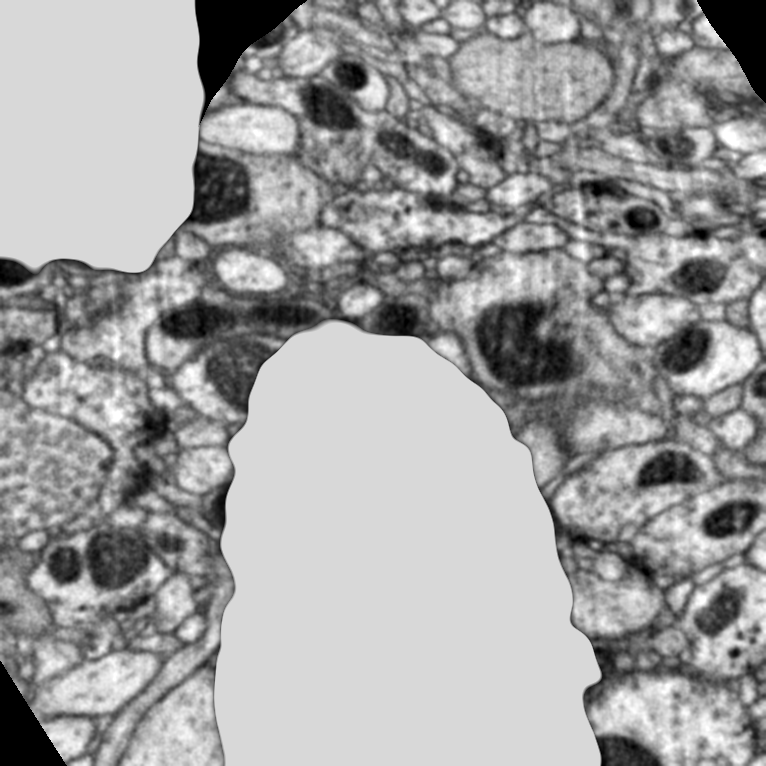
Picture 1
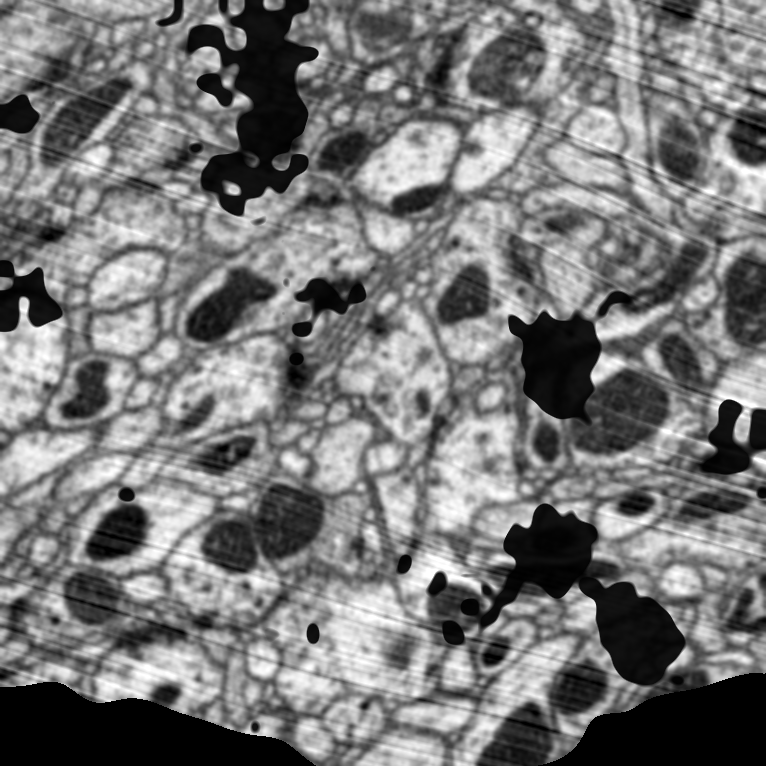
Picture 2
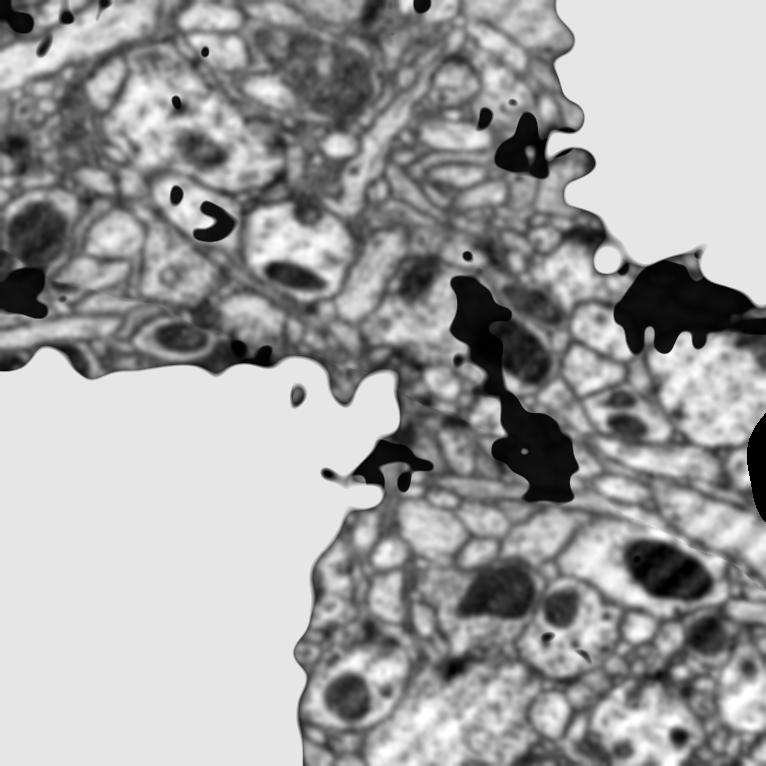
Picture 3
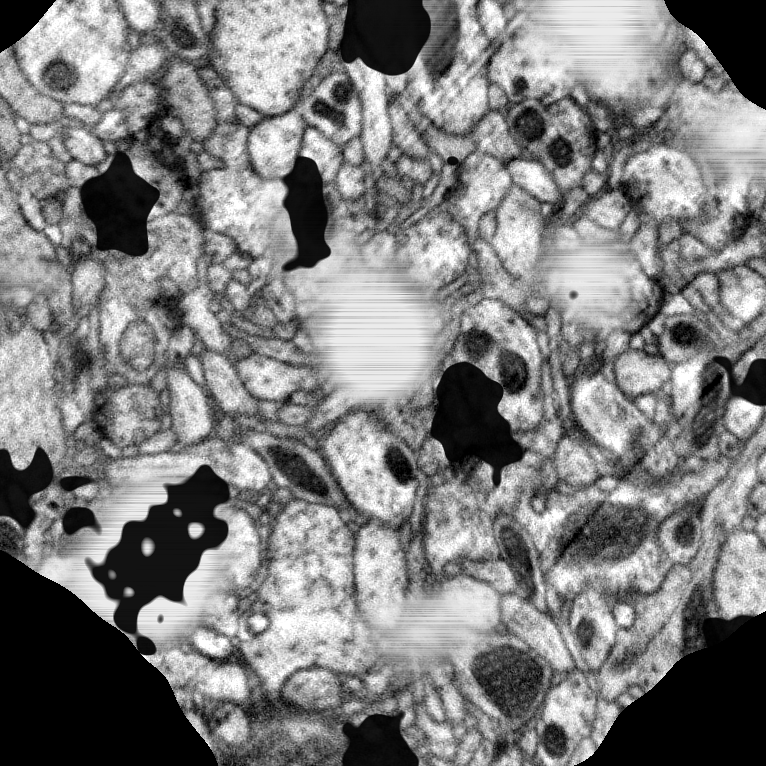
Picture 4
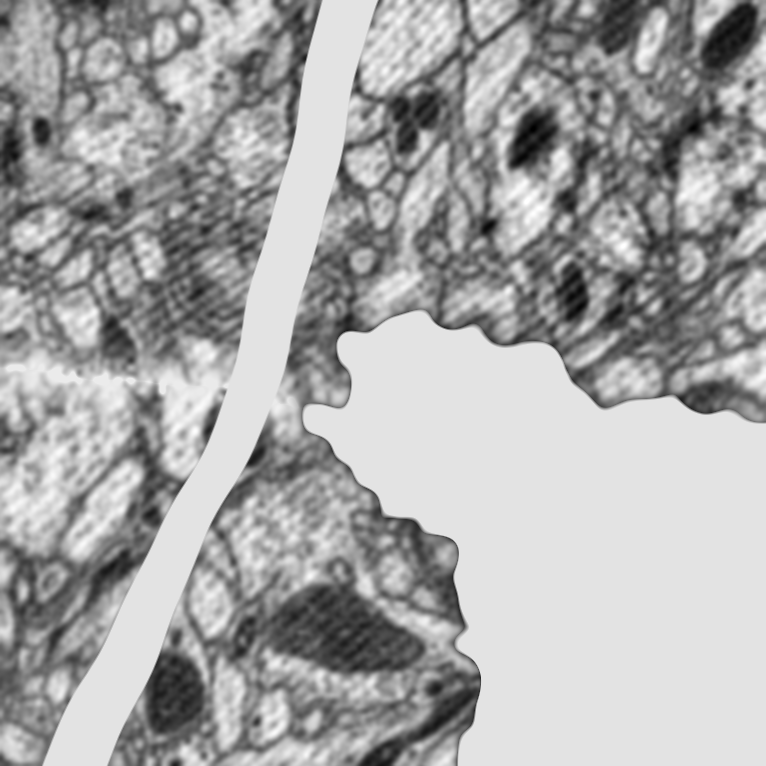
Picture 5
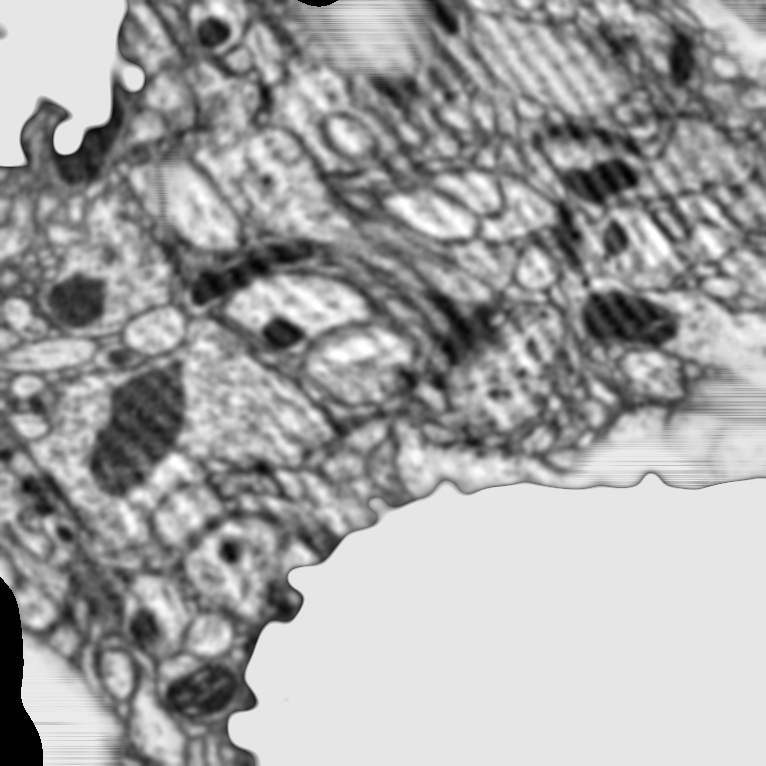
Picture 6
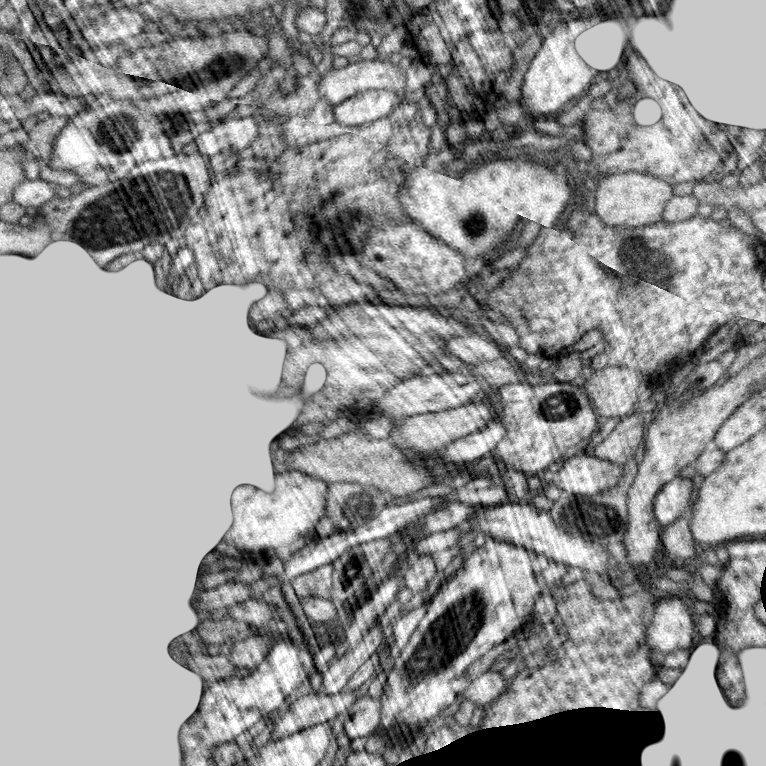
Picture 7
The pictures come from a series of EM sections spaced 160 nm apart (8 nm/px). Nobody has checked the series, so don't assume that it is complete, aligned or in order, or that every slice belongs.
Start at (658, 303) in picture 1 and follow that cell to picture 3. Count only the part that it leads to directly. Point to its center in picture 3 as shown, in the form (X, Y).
(608, 331)

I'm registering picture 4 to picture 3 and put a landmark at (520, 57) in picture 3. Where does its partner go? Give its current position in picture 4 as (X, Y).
(66, 359)

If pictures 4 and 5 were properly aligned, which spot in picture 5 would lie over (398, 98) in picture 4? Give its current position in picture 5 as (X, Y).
(468, 151)

